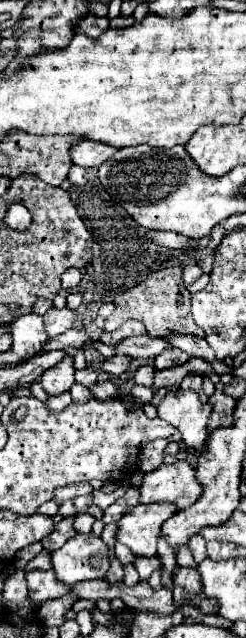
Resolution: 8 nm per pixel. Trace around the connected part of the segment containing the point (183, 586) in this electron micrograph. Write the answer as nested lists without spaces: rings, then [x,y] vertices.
[[[178,568],[174,574],[174,600],[176,604],[192,604],[200,608],[202,614],[218,616],[218,604],[214,598],[202,594],[202,580],[192,568]]]

